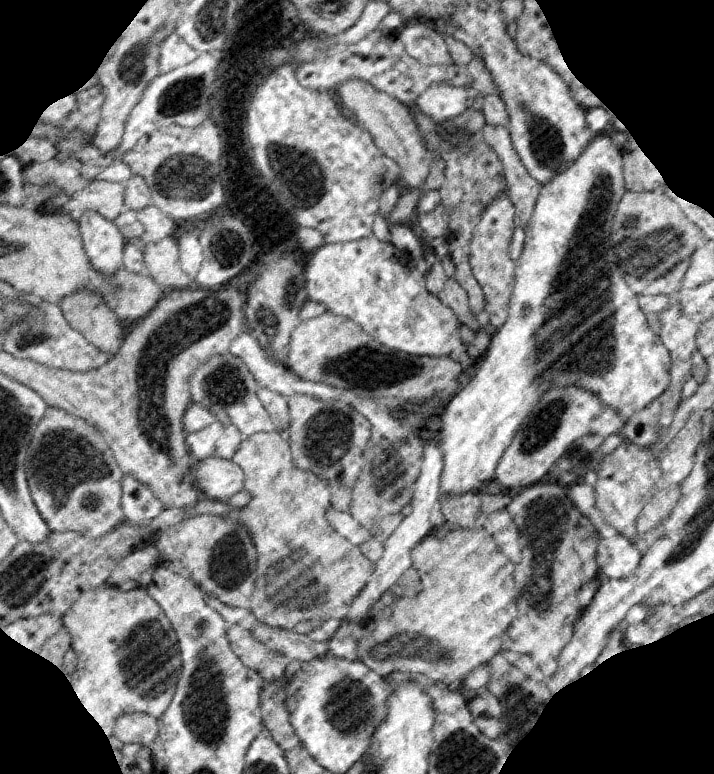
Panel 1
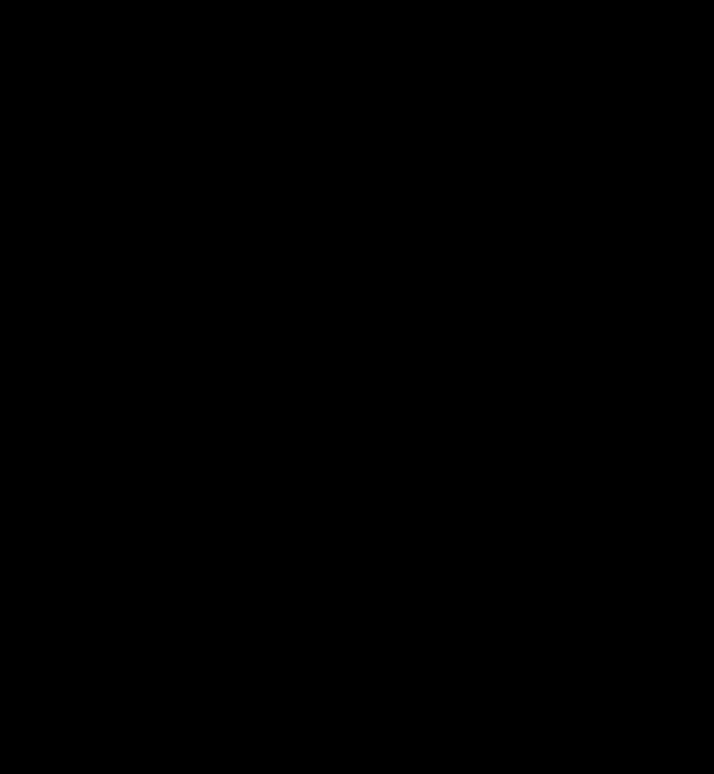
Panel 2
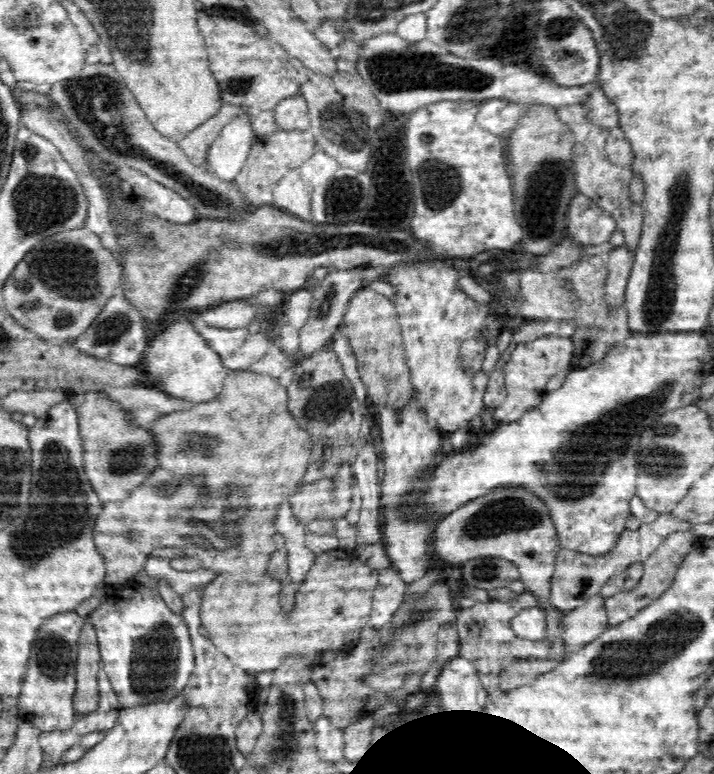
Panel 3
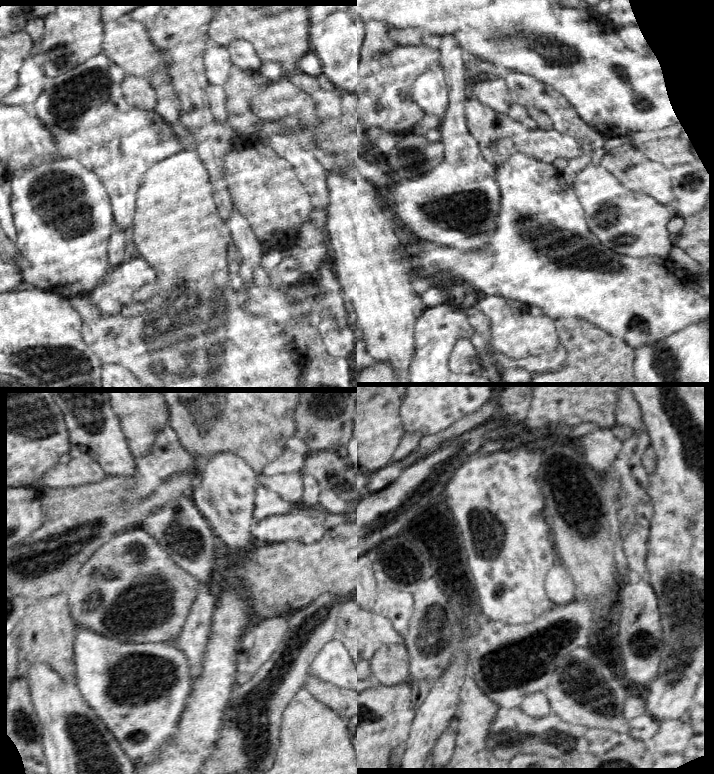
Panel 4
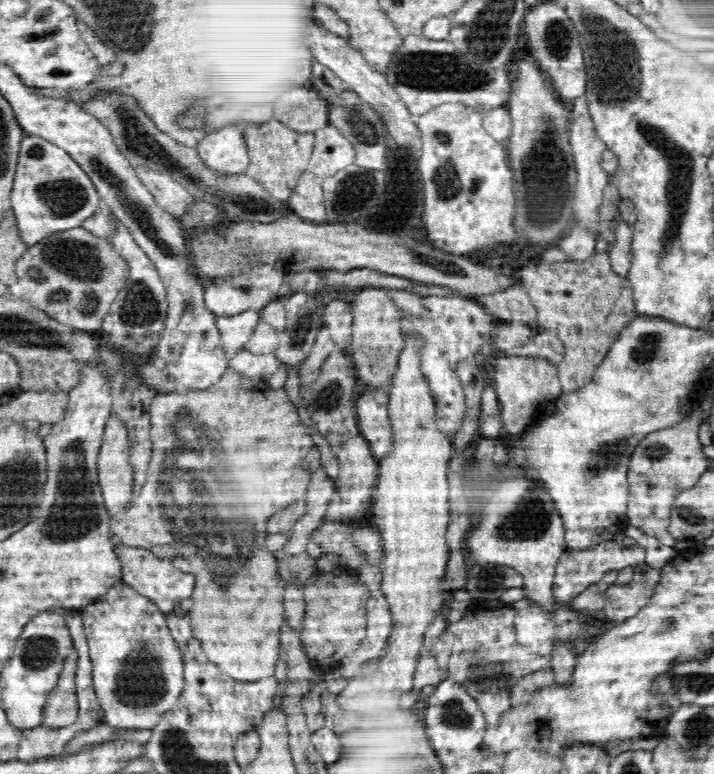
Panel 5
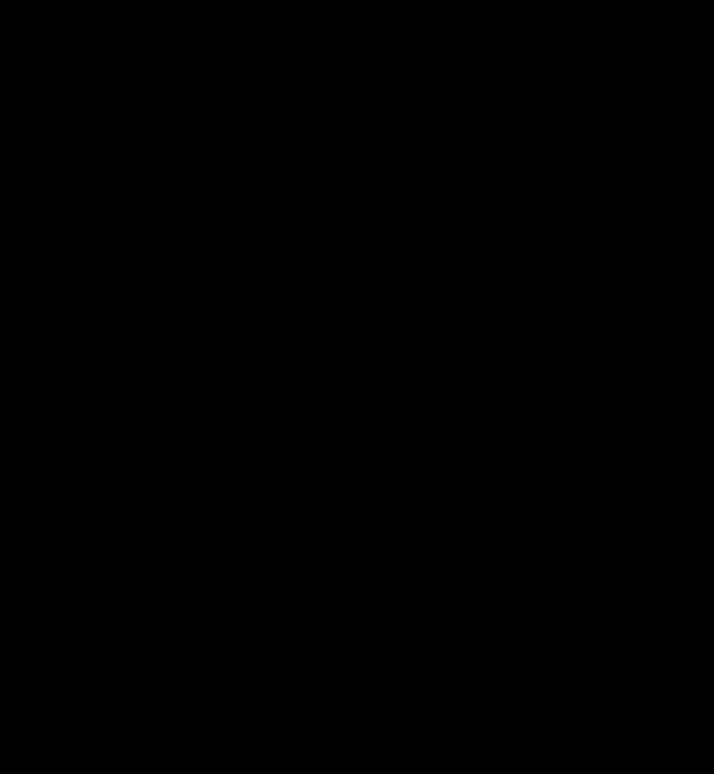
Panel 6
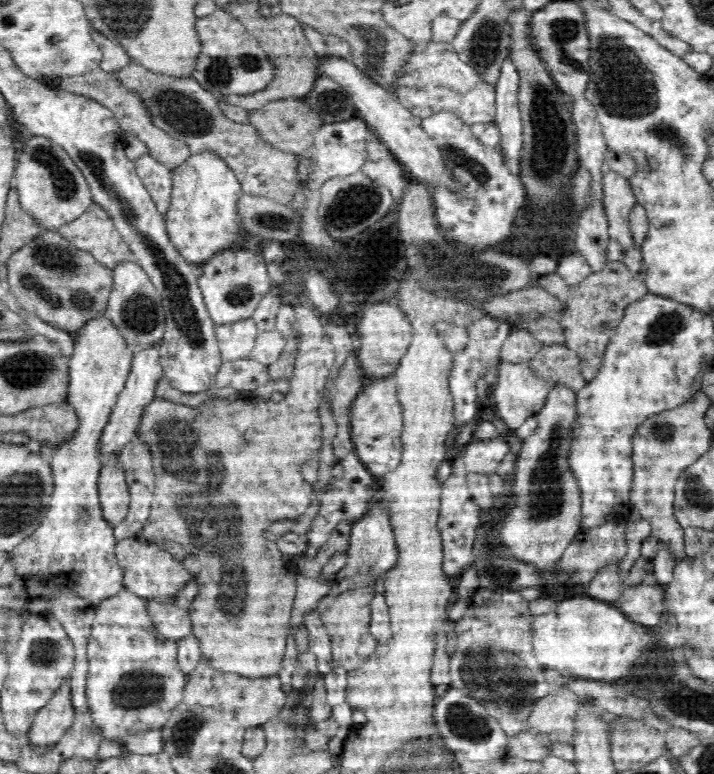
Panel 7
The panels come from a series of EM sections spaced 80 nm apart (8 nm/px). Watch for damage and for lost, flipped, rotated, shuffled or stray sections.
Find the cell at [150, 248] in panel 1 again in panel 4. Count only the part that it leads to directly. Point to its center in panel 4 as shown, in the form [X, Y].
[360, 584]

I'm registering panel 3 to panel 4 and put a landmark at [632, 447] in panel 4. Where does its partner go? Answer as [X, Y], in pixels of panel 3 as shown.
[620, 220]

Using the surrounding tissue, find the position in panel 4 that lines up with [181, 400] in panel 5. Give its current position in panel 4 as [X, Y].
[205, 446]

